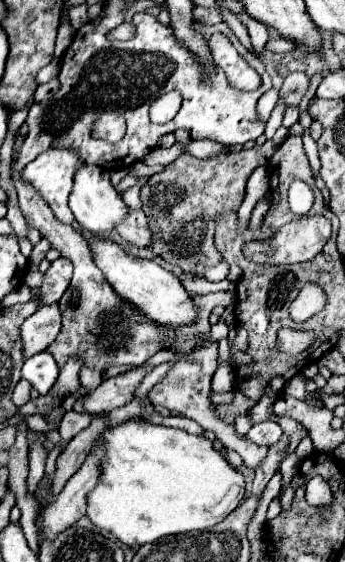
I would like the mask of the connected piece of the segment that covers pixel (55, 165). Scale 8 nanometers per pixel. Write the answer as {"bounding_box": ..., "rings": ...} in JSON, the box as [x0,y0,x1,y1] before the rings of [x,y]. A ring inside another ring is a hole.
{"bounding_box":[21,148,81,224],"rings":[[[53,148],[45,150],[45,154],[39,154],[21,172],[23,182],[31,184],[65,224],[75,220],[67,206],[67,198],[69,190],[73,188],[73,170],[81,164],[81,158],[77,158],[77,154],[71,150]]]}

